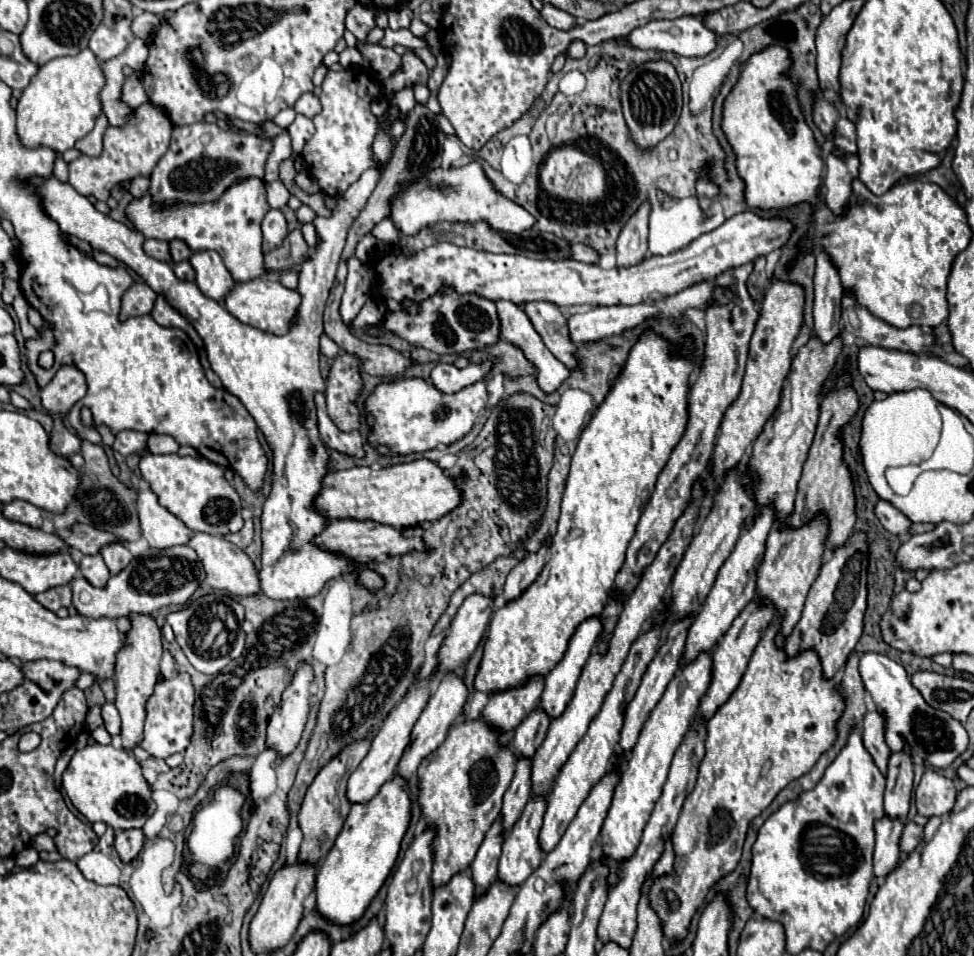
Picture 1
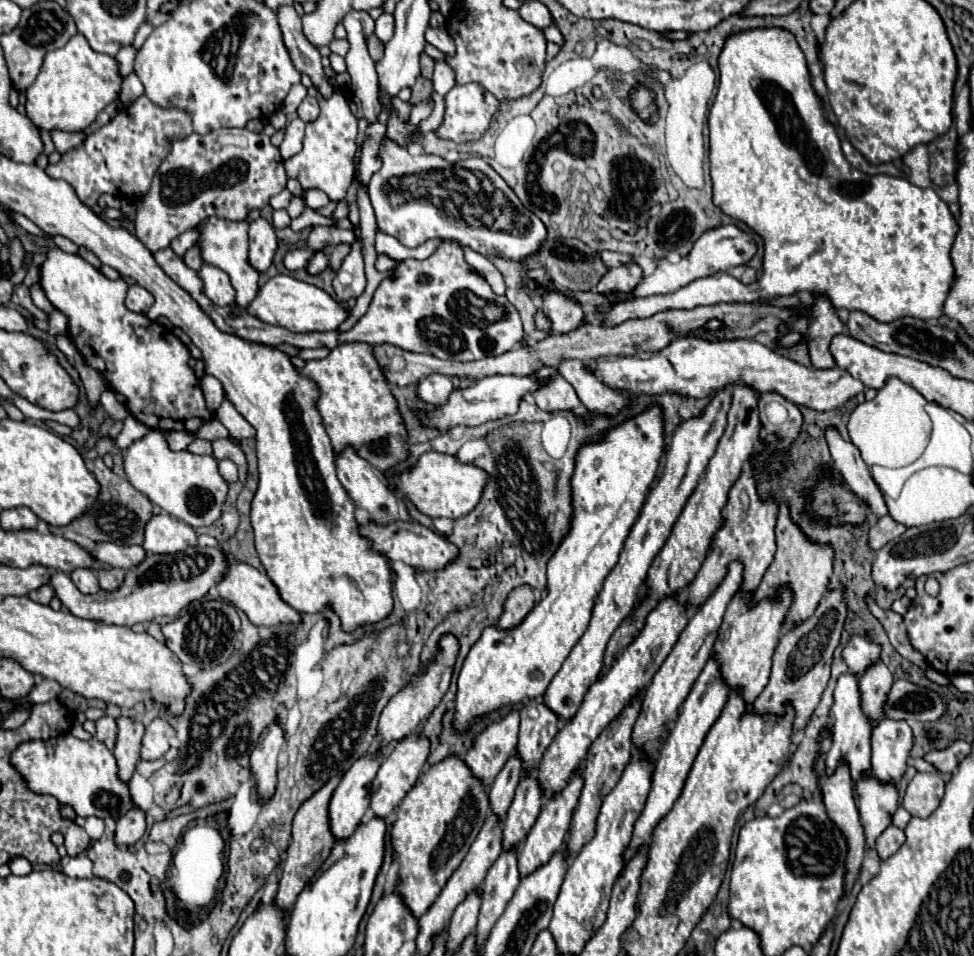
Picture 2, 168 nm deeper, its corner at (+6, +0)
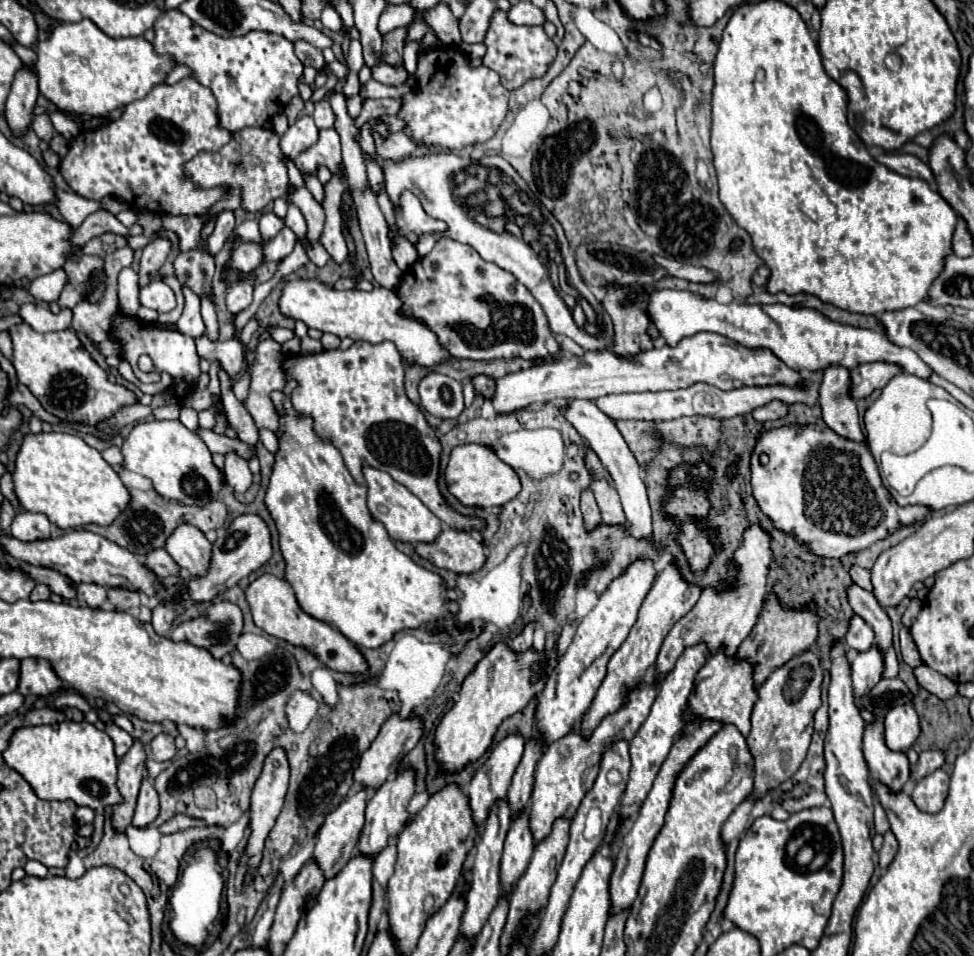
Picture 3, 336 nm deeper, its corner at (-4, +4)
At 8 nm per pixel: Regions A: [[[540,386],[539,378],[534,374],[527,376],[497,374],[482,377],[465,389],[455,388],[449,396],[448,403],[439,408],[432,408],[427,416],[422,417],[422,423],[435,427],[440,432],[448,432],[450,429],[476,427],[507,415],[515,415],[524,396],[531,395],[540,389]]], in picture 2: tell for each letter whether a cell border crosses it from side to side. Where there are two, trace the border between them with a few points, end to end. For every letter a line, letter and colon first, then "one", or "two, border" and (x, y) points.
A: one

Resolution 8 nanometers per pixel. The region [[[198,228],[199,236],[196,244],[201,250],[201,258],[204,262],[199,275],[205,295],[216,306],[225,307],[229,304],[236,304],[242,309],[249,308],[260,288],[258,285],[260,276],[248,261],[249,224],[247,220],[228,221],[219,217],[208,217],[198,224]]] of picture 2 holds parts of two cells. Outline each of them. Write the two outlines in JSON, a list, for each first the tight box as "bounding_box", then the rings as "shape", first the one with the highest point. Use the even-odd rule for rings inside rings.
[{"bounding_box":[196,217,260,309],"shape":[[[208,217],[198,224],[198,228],[199,236],[196,244],[201,250],[203,262],[222,269],[229,276],[233,290],[236,291],[236,305],[242,309],[249,308],[254,296],[257,296],[258,288],[260,288],[258,285],[260,276],[248,261],[249,224],[247,220],[228,221],[227,219],[219,219],[219,217]]]},{"bounding_box":[199,263,236,307],"shape":[[[204,263],[199,275],[204,286],[205,295],[216,306],[225,307],[236,304],[236,291],[229,280],[229,276],[222,269]]]}]

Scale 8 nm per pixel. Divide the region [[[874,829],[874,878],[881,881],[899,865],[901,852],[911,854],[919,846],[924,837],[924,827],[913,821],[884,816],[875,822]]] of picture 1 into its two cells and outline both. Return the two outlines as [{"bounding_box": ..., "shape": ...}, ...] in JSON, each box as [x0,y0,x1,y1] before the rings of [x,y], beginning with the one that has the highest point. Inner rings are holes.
[{"bounding_box":[873,816,904,881],"shape":[[[884,816],[875,822],[875,845],[873,855],[874,878],[880,881],[887,877],[900,863],[900,839],[904,821]]]},{"bounding_box":[900,822,924,854],"shape":[[[904,822],[904,829],[900,839],[901,851],[908,854],[914,851],[920,844],[920,840],[924,837],[924,827],[917,823]]]}]

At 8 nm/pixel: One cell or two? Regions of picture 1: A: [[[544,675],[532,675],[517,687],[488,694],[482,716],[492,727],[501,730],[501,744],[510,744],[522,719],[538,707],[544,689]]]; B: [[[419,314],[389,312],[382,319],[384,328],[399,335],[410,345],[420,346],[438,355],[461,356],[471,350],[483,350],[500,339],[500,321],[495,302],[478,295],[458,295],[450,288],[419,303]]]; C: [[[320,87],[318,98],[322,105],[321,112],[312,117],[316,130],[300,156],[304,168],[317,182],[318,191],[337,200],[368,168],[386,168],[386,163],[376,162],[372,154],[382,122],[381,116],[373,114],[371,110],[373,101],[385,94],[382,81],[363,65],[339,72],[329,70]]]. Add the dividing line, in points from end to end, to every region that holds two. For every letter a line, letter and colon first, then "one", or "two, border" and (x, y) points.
A: one
B: one
C: one

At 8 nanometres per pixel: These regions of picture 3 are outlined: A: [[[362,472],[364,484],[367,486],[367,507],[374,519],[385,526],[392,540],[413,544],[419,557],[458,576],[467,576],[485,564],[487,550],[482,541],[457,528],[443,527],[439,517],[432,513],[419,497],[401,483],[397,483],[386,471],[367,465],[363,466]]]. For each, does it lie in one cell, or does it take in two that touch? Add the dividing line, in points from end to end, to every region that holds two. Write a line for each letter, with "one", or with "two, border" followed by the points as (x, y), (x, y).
A: two, border (443, 527), (432, 540), (417, 541), (413, 544)

